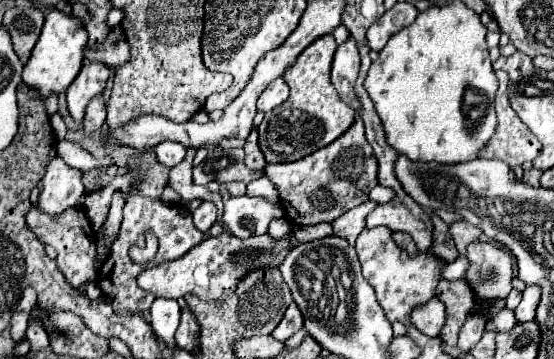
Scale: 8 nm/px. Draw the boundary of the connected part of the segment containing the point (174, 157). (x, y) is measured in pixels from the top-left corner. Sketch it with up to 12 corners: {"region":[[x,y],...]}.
{"region":[[166,140],[155,152],[160,163],[172,168],[182,162],[186,146]]}

